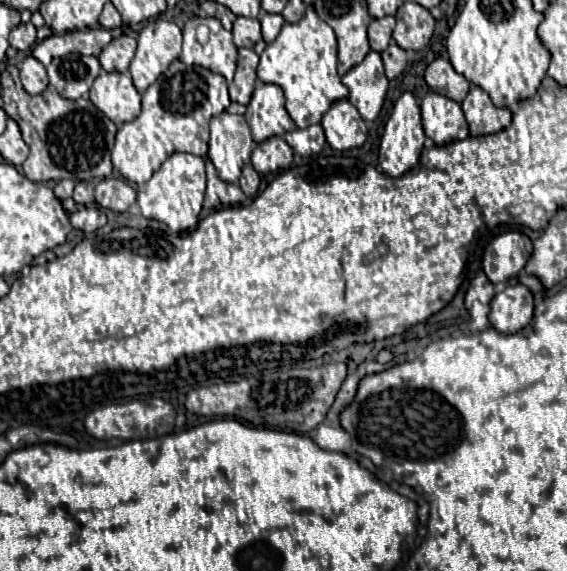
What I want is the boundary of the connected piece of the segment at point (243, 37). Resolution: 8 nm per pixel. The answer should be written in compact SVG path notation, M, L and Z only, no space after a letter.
M236 17L232 35L234 35L234 45L236 47L252 49L262 39L260 21L258 19L248 19L248 17Z

